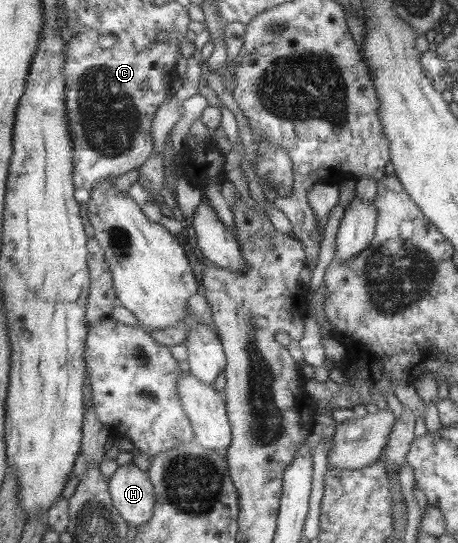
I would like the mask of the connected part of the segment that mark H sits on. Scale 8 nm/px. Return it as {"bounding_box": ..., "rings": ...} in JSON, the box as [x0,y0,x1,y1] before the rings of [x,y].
{"bounding_box":[109,463,156,527],"rings":[[[133,463],[124,464],[109,479],[109,490],[113,505],[132,527],[144,525],[154,517],[154,507],[156,507],[155,484],[151,482],[149,472],[142,471]]]}

